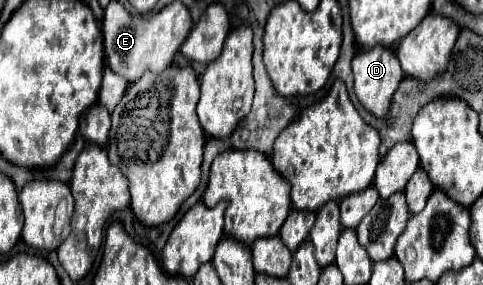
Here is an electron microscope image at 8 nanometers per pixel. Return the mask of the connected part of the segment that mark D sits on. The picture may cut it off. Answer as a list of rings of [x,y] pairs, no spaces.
[[[375,46],[353,58],[355,94],[363,108],[377,118],[383,118],[391,108],[391,98],[403,80],[401,64],[393,50]]]

